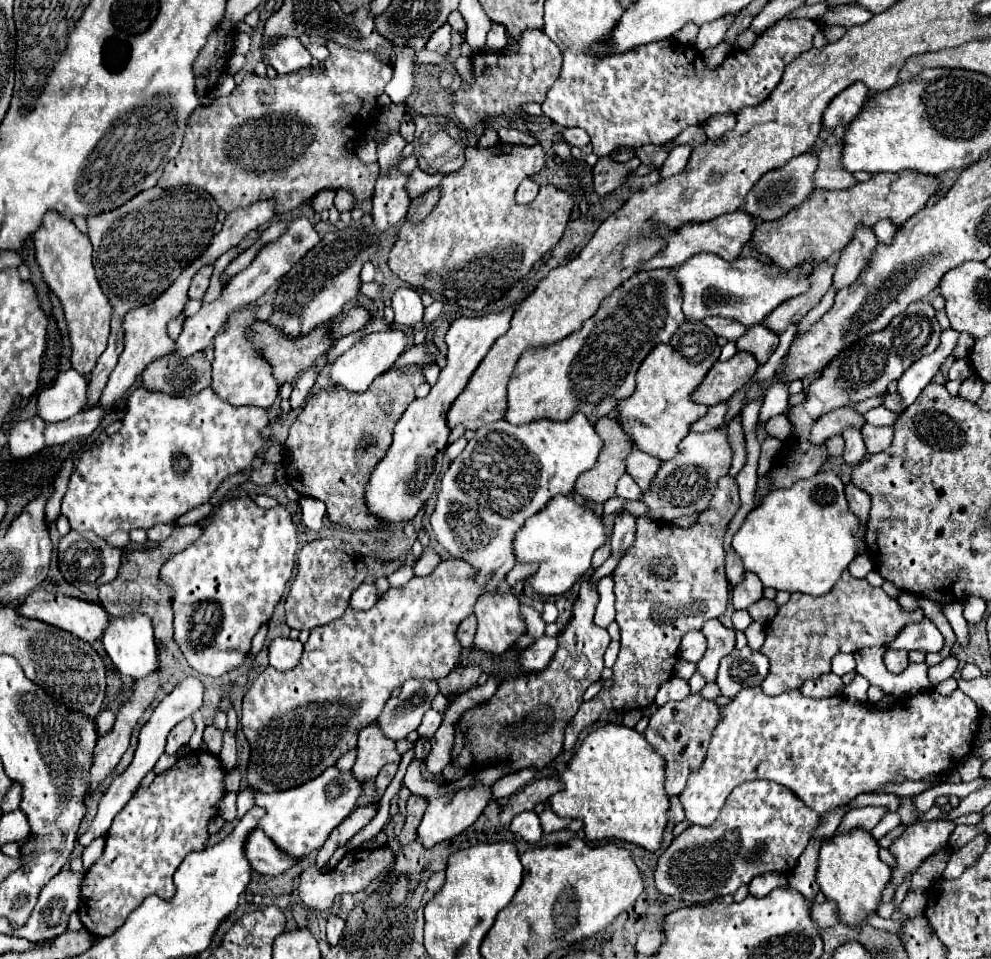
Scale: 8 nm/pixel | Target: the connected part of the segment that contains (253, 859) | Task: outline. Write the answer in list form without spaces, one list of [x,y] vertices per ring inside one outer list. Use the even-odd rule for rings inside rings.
[[[259,828],[249,836],[245,854],[247,854],[247,860],[251,862],[253,870],[257,870],[261,874],[269,874],[269,876],[283,874],[285,870],[299,864],[299,860],[289,860],[289,856],[281,856],[281,850]]]

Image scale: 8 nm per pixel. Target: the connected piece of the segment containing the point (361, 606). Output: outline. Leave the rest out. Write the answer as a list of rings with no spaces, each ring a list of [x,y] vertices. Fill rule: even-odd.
[[[361,584],[351,596],[351,606],[355,610],[369,610],[377,600],[379,600],[377,586],[375,584]]]

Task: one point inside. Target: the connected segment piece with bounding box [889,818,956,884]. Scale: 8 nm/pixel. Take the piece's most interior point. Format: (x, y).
(920, 840)

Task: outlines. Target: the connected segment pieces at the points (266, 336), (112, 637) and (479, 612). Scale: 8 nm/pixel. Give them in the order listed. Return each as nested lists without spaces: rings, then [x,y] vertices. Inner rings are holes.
[[[259,322],[253,326],[251,334],[253,338],[253,344],[257,350],[263,350],[265,358],[269,360],[271,368],[273,368],[273,374],[277,378],[279,384],[285,384],[285,382],[293,382],[301,372],[305,372],[307,368],[311,368],[319,358],[323,358],[331,346],[333,346],[333,340],[329,338],[329,322],[327,324],[321,324],[317,328],[313,328],[313,332],[309,332],[309,336],[301,336],[301,340],[289,340],[281,328],[273,328],[273,324],[267,324],[267,322]]]
[[[129,612],[125,616],[111,616],[101,640],[103,640],[103,648],[105,648],[107,656],[111,658],[111,662],[115,664],[115,668],[121,674],[131,676],[133,680],[139,680],[139,678],[145,678],[147,674],[151,674],[153,670],[157,670],[159,650],[153,640],[153,624],[147,614]]]
[[[497,590],[497,592],[483,594],[475,604],[475,616],[477,616],[479,624],[477,624],[473,648],[477,648],[489,656],[503,656],[517,642],[517,638],[527,632],[525,620],[521,616],[519,598],[511,590],[505,590],[505,592]]]

